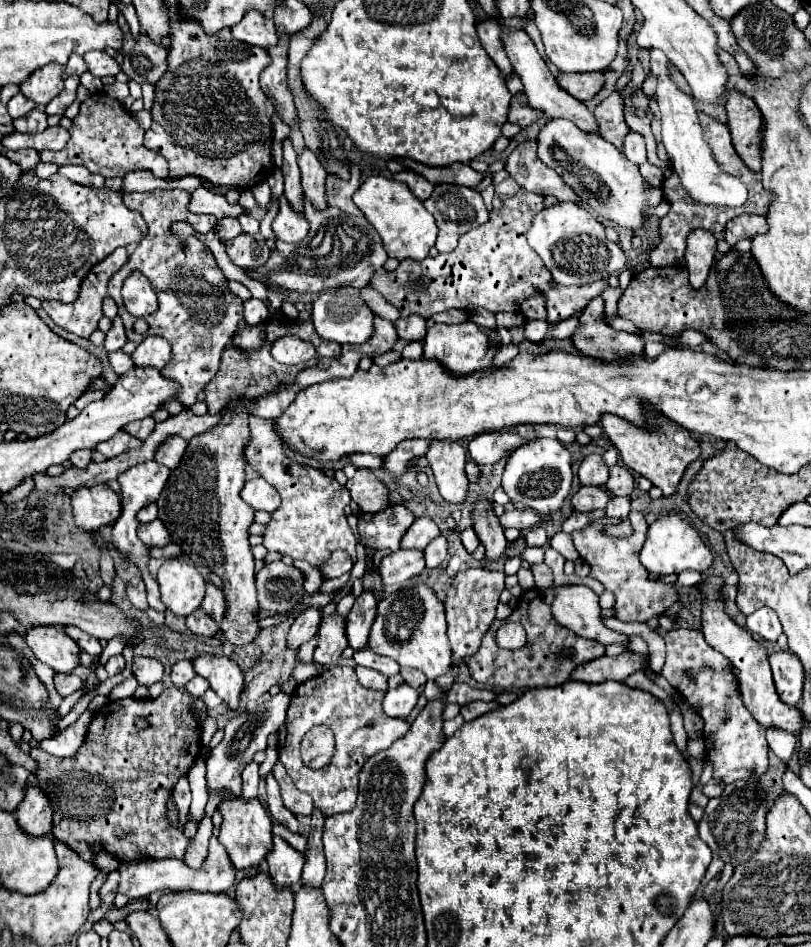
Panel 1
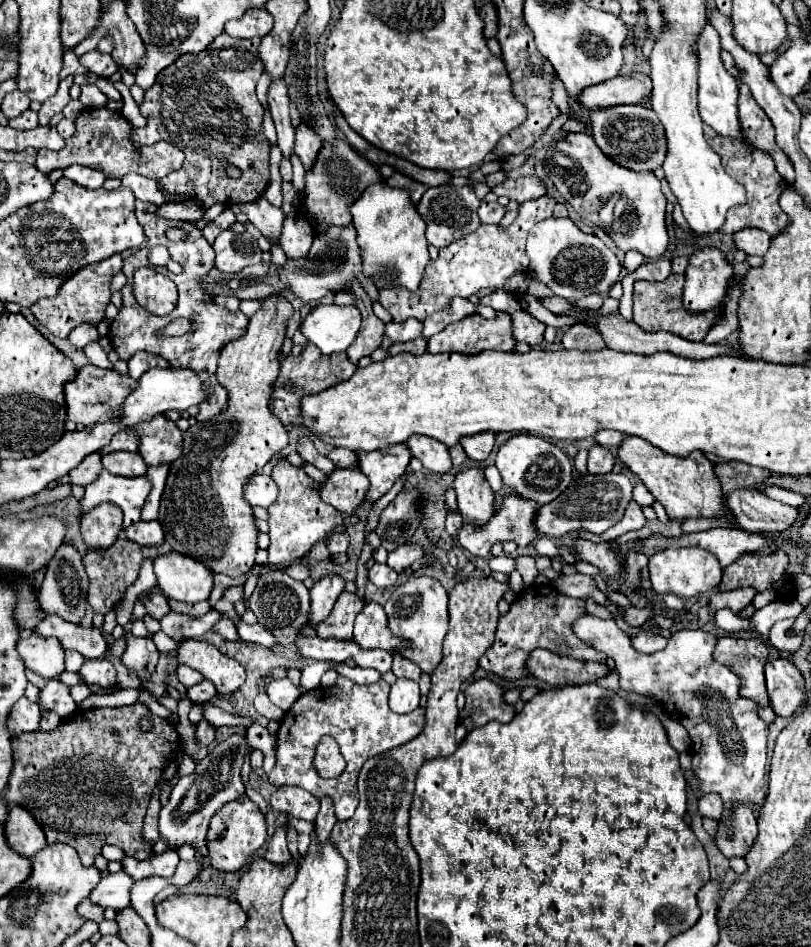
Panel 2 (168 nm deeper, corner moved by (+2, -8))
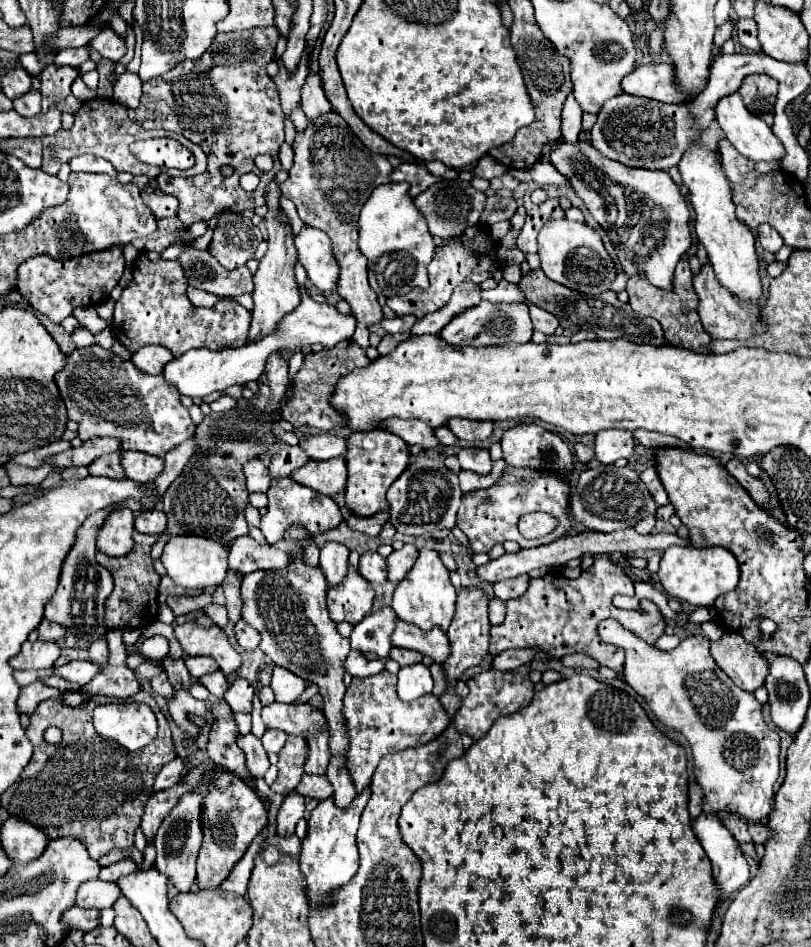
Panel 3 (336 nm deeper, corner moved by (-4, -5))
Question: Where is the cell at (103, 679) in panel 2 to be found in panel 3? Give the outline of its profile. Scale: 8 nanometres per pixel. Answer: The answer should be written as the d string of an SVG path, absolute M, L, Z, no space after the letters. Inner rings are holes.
M72 660L70 664L56 668L58 676L62 676L70 682L76 682L80 686L90 682L96 676L96 672L98 672L98 664L90 662L90 660Z

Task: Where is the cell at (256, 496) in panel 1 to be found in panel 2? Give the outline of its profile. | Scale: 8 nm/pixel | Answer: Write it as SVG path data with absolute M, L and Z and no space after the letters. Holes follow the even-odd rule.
M254 473L248 483L244 485L244 493L250 505L260 505L260 507L268 507L276 501L278 495L278 487L276 483L268 477L268 475L260 475Z

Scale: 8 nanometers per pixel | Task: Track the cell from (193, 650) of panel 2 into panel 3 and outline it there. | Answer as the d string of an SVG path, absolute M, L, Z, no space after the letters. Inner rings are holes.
M192 622L174 626L174 634L186 652L186 656L208 656L214 658L220 670L230 676L242 666L240 652L228 642L226 632L220 626L200 628Z

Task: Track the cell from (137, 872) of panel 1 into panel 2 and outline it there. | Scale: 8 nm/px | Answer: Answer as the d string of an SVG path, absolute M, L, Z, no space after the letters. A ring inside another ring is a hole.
M126 873L106 875L98 885L96 891L90 893L90 901L100 907L124 909L128 907L128 889L132 889L132 879Z

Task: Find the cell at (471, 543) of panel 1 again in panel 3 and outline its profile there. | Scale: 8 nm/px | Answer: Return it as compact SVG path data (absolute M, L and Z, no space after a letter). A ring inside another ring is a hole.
M506 466L504 476L490 488L468 492L462 498L462 506L458 510L458 528L468 536L472 550L478 552L490 552L494 544L504 544L506 540L516 540L522 548L536 548L548 542L558 540L570 530L570 516L568 516L568 482L556 478L552 472L538 472L530 468L512 468ZM530 512L546 512L558 520L558 526L554 532L546 534L544 538L526 540L518 532L518 520L524 514Z

